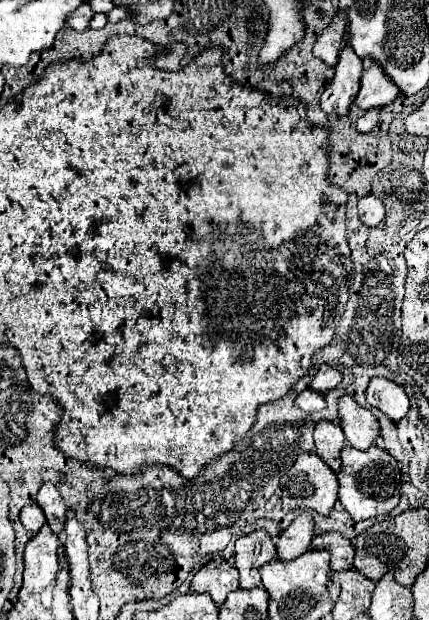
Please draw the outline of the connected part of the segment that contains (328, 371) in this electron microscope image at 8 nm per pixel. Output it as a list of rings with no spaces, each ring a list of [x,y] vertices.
[[[323,364],[319,368],[319,372],[313,376],[313,380],[311,380],[309,386],[315,386],[315,390],[319,390],[319,392],[327,392],[327,390],[335,388],[341,380],[343,380],[343,376],[333,366]]]

